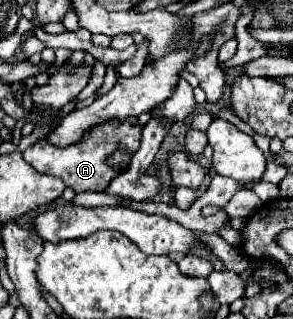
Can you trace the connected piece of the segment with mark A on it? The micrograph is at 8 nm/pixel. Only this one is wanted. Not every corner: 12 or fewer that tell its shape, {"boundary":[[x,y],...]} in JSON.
{"boundary":[[137,117],[93,125],[55,147],[43,135],[23,159],[75,193],[103,193],[125,169],[111,153],[135,153]]}

